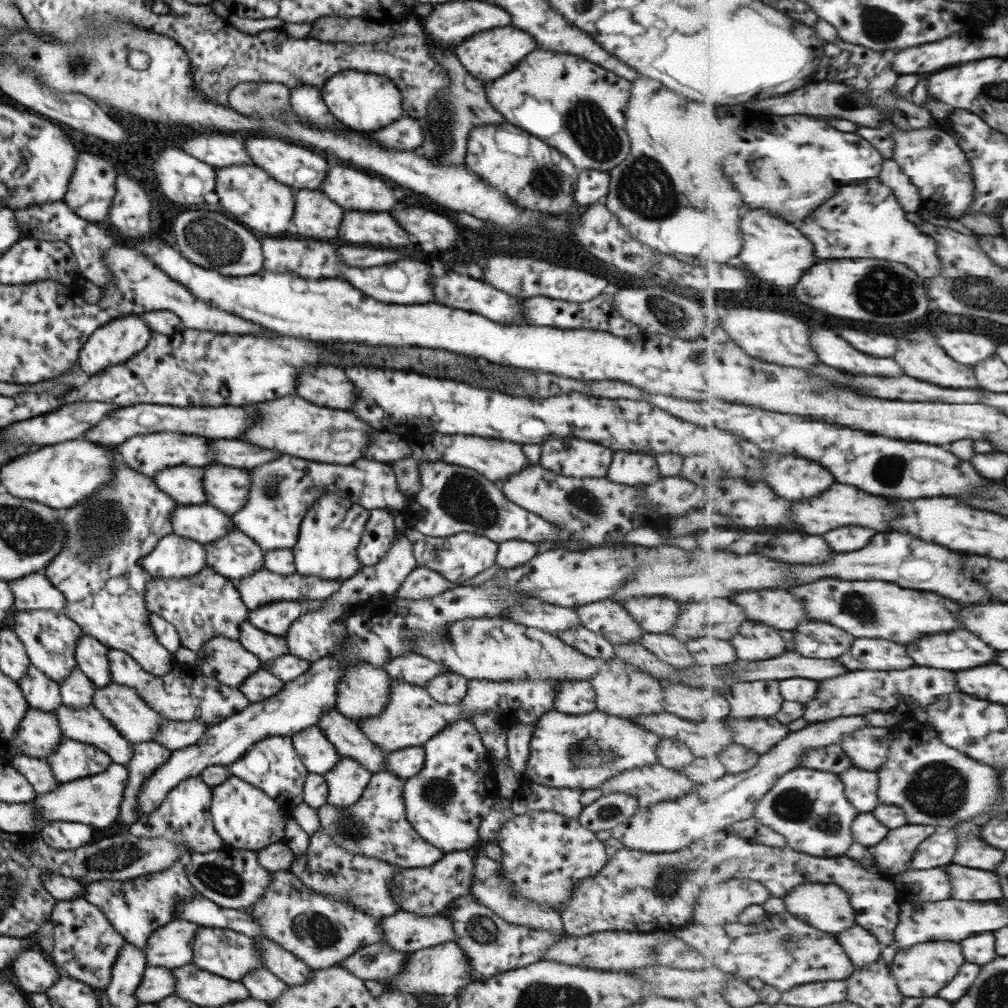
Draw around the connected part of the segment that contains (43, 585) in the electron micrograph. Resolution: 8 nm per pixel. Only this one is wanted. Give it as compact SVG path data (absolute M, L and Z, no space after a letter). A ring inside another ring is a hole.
M43 572L29 573L6 583L11 589L13 606L17 611L33 609L61 611L65 606L65 597L44 577Z

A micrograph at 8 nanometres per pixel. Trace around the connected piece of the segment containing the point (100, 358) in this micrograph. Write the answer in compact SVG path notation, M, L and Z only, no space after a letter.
M133 313L120 315L105 326L96 328L83 344L77 360L77 366L89 377L103 370L106 366L119 364L137 355L149 341L151 331L140 315Z

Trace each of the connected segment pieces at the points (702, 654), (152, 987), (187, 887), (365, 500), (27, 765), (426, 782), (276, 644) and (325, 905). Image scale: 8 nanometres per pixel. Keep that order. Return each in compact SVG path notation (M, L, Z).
M699 637L684 645L695 665L730 665L738 659L733 643L725 639Z
M146 966L139 984L134 990L138 1004L156 1003L166 996L173 995L174 978L169 968Z
M178 860L165 870L151 872L129 880L98 880L84 885L83 899L103 913L107 922L124 938L137 948L145 946L147 938L156 928L173 920L179 902L187 902L197 894L187 880L184 869L185 860Z
M279 455L275 460L247 471L249 486L245 504L230 517L234 527L253 540L263 552L282 548L291 550L306 511L324 494L348 498L368 510L393 509L399 512L406 505L407 495L397 490L390 466L373 460L358 458L344 465Z
M26 755L13 756L10 766L23 775L35 794L43 795L59 786L44 760L29 758Z
M454 720L422 744L424 748L423 768L404 780L403 805L405 817L413 831L421 839L441 852L463 851L478 846L481 820L488 816L491 802L495 797L496 784L493 782L489 751L482 745L479 733L470 720Z
M247 619L239 625L238 641L247 652L260 659L261 663L288 653L284 637L263 632Z
M287 870L271 873L266 887L263 896L245 911L260 926L262 936L302 960L310 969L337 967L359 947L382 942L381 918L373 918L353 905L311 891Z

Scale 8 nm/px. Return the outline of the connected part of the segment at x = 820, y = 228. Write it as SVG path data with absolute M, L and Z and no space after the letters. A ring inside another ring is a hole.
M879 178L865 180L861 184L853 184L853 186L845 186L845 188L837 190L837 196L829 198L821 208L817 208L817 212L809 214L805 218L805 222L801 222L797 228L801 228L801 232L805 232L805 236L809 236L809 240L813 240L819 258L887 259L910 266L918 276L926 280L937 278L942 269L942 262L937 254L936 240L920 230L910 219L907 220L903 206L899 204L897 196L893 194L893 188L883 186L879 182Z

